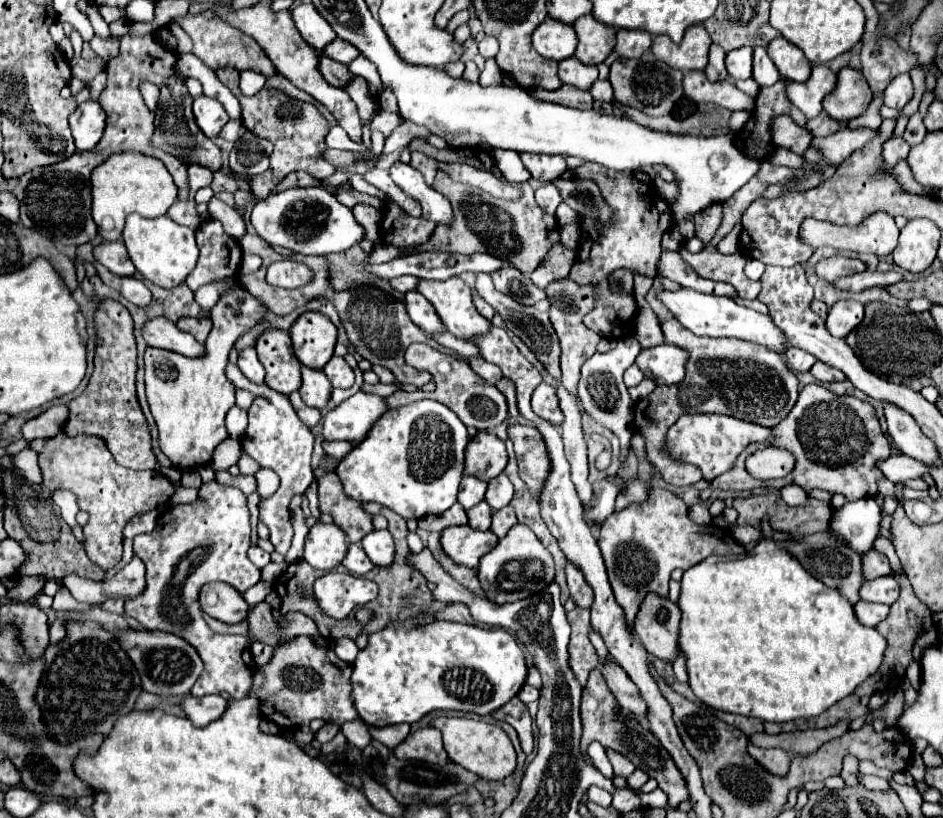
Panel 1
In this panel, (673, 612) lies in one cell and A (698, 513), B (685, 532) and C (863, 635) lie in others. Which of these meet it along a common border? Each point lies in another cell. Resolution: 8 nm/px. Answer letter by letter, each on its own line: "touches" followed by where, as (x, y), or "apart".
A: apart
B: touches (642, 602)
C: touches (678, 627)

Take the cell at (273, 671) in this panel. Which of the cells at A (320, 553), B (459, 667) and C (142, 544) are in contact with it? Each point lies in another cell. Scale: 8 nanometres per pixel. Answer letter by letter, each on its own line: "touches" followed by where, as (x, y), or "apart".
A: apart
B: touches (351, 691)
C: touches (252, 682)

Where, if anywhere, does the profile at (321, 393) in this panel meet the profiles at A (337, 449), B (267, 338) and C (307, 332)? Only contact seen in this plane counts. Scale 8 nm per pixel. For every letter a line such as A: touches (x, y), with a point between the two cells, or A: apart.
A: apart
B: touches (301, 378)
C: touches (312, 368)

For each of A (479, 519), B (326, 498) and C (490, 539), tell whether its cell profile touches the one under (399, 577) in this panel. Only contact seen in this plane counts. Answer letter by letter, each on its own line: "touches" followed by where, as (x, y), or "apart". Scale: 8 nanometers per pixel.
A: apart
B: touches (366, 510)
C: apart

